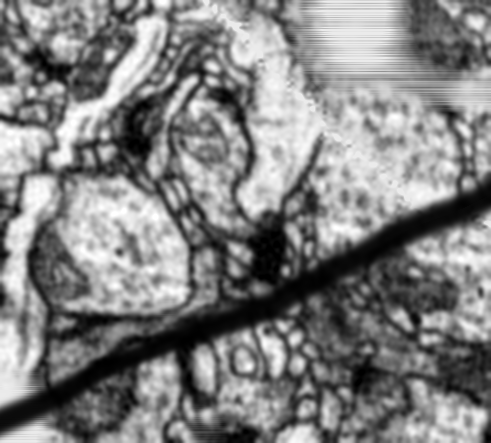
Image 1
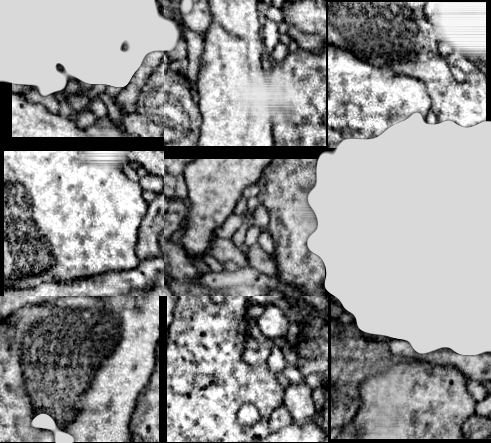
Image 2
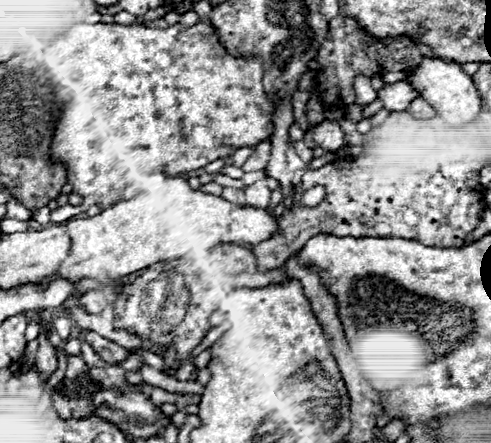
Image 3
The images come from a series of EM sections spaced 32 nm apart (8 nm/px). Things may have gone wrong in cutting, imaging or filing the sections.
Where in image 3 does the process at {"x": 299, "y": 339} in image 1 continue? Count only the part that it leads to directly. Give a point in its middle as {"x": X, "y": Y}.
{"x": 328, "y": 134}

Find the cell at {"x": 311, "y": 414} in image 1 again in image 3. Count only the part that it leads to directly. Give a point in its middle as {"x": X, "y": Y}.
{"x": 420, "y": 108}

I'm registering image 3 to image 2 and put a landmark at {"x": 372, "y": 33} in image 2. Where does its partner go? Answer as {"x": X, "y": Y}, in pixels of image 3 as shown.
{"x": 34, "y": 110}

